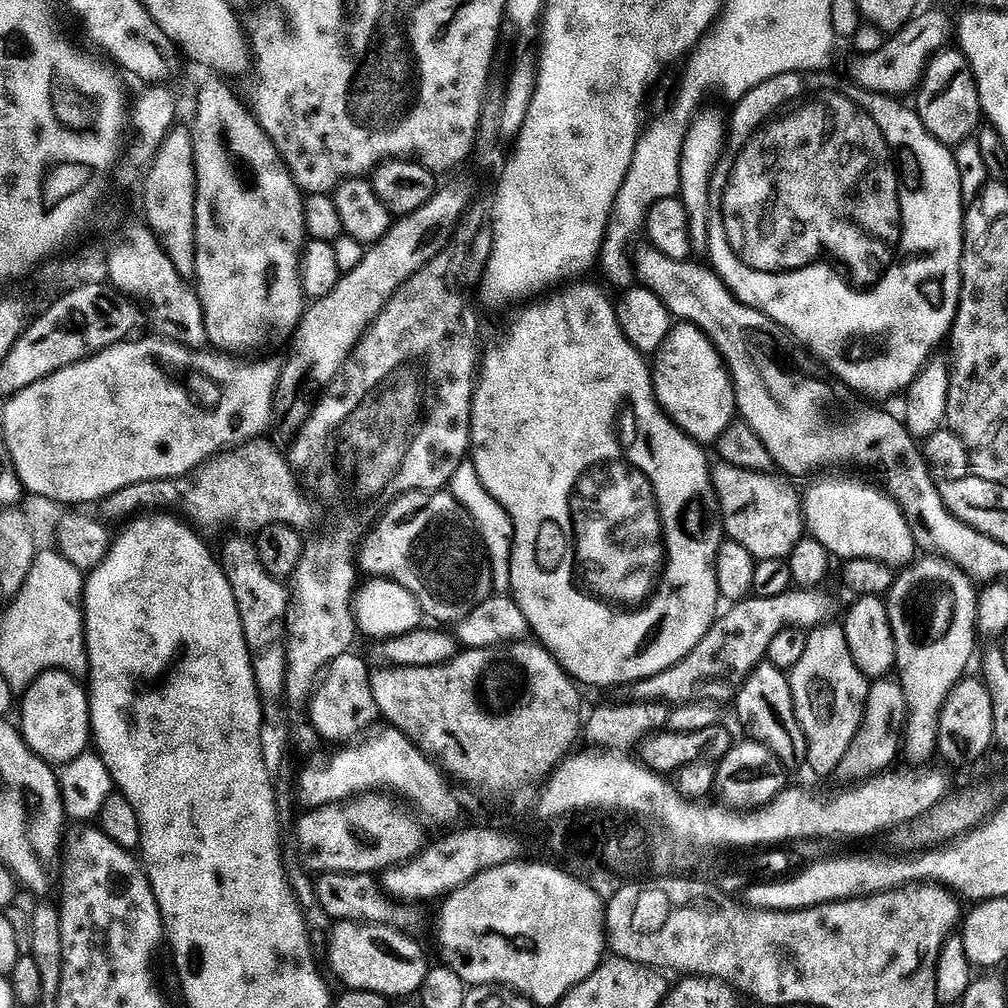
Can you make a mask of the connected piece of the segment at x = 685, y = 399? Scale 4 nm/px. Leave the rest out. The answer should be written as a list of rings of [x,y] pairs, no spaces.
[[[677,323],[668,331],[664,344],[655,353],[650,371],[652,390],[661,412],[697,444],[715,445],[737,419],[735,388],[728,365],[707,334],[695,323]]]

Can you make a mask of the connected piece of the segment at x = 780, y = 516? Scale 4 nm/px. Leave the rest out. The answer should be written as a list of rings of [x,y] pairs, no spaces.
[[[716,462],[710,468],[710,488],[720,503],[727,539],[742,546],[757,561],[784,560],[805,535],[802,500],[783,475],[751,472]]]

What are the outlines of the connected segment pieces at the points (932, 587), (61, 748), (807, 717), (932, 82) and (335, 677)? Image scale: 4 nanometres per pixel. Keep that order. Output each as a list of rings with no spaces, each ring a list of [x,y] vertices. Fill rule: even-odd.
[[[924,554],[895,577],[886,601],[895,642],[896,678],[904,691],[907,704],[908,730],[906,726],[902,736],[902,752],[913,760],[909,760],[913,765],[924,766],[920,764],[937,755],[936,739],[940,733],[940,712],[950,690],[969,671],[968,659],[976,648],[978,588],[961,568],[954,566],[944,557]]]
[[[43,672],[28,688],[23,689],[22,696],[24,701],[18,704],[18,729],[30,751],[51,766],[66,765],[89,751],[88,693],[85,685],[71,672]]]
[[[829,622],[813,628],[807,633],[807,638],[806,648],[802,650],[802,658],[798,658],[796,665],[787,673],[787,678],[792,688],[792,704],[796,708],[796,719],[804,723],[801,730],[808,730],[804,735],[805,742],[812,740],[812,756],[816,756],[816,768],[821,768],[826,774],[833,769],[833,766],[843,762],[846,758],[846,750],[850,748],[850,744],[854,742],[859,732],[867,706],[870,680],[854,664],[846,634],[839,623]]]
[[[948,46],[936,53],[924,69],[924,79],[915,93],[915,111],[926,130],[940,143],[959,146],[981,127],[982,113],[972,67],[964,53]]]
[[[352,654],[335,657],[323,673],[322,679],[315,685],[307,703],[306,720],[321,741],[352,742],[377,723],[375,720],[378,720],[378,713],[372,694],[370,668],[365,664]]]

